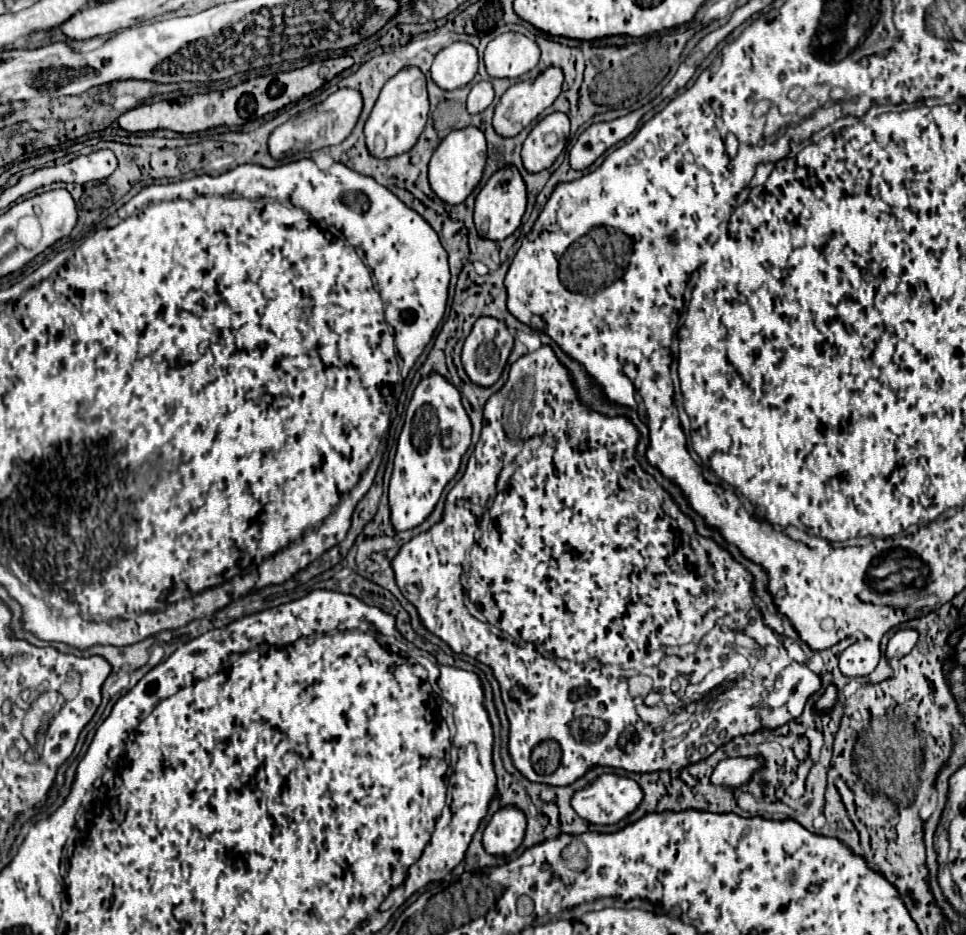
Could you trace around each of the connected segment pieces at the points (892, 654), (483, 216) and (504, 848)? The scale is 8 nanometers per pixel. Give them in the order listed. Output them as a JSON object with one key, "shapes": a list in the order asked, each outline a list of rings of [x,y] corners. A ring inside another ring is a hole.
{"shapes":[[[[899,630],[887,644],[887,650],[885,650],[885,658],[889,662],[897,662],[901,660],[903,656],[907,656],[913,646],[917,642],[917,632],[915,630]]],[[[507,166],[499,172],[495,172],[489,182],[483,186],[483,190],[475,198],[475,228],[481,238],[487,240],[505,240],[511,236],[525,214],[525,204],[527,204],[527,188],[517,172],[515,166]]],[[[511,806],[495,812],[491,822],[483,832],[483,848],[491,856],[509,856],[513,854],[525,836],[525,814]]]]}

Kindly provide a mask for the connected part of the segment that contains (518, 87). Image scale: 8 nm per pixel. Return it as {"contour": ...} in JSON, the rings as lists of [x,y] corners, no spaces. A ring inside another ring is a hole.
{"contour":[[[547,68],[535,80],[513,84],[501,96],[499,104],[495,106],[495,114],[493,114],[493,128],[495,128],[495,132],[499,136],[503,136],[503,138],[517,136],[523,128],[529,126],[529,120],[535,120],[545,108],[549,108],[555,102],[555,98],[561,94],[561,84],[563,84],[563,72],[559,68]]]}

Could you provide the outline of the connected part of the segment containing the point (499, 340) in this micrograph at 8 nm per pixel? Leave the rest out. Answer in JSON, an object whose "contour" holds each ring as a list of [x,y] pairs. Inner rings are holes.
{"contour":[[[479,318],[463,346],[463,368],[473,384],[493,386],[507,364],[513,348],[513,336],[507,326],[495,318]]]}

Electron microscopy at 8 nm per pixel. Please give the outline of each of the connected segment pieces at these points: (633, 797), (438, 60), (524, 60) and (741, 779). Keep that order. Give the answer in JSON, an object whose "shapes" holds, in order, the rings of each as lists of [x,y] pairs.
{"shapes":[[[[603,774],[599,776],[591,786],[579,790],[573,794],[573,810],[587,822],[597,824],[597,826],[613,826],[617,822],[621,822],[623,818],[627,818],[629,814],[633,814],[637,810],[637,806],[643,800],[643,790],[639,788],[639,784],[631,778],[623,778],[617,774]]],[[[455,42],[443,48],[431,64],[431,80],[443,90],[467,86],[477,74],[477,50],[467,42]]],[[[505,32],[487,44],[483,62],[491,78],[519,78],[537,66],[539,48],[527,36]]],[[[739,756],[739,758],[727,758],[717,764],[713,770],[711,782],[715,786],[727,786],[727,788],[741,788],[743,784],[749,784],[751,776],[759,772],[765,766],[763,756]]]]}

